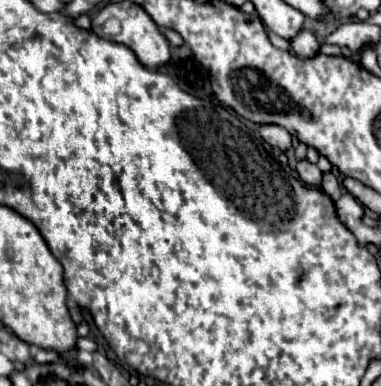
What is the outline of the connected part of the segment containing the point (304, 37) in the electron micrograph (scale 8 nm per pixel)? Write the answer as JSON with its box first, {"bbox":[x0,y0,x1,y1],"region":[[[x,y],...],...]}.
{"bbox":[291,29,319,59],"region":[[[303,29],[291,39],[291,49],[297,53],[297,57],[311,59],[319,53],[319,41],[315,39],[315,35],[311,31]]]}

